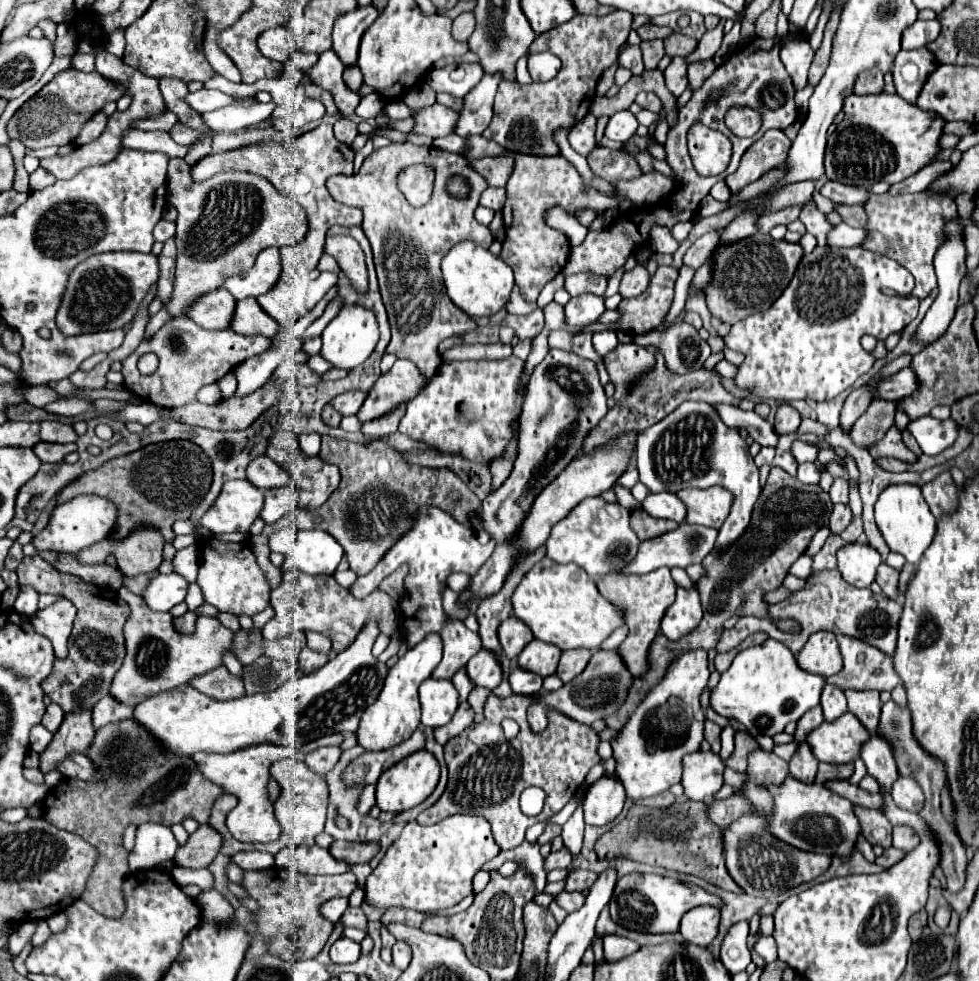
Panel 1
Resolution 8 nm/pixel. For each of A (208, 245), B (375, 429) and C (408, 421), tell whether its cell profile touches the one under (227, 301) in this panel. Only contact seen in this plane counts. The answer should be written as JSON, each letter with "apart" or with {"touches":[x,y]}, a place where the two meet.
{"A":{"touches":[199,295]},"B":"apart","C":"apart"}

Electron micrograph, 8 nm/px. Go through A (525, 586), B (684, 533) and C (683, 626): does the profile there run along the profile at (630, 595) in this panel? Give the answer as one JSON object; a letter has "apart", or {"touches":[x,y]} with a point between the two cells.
{"A":{"touches":[609,602]},"B":{"touches":[646,572]},"C":{"touches":[667,608]}}

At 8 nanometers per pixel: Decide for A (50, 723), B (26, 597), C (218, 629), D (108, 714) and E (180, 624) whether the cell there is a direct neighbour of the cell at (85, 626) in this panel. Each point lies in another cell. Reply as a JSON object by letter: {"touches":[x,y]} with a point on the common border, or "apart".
{"A":{"touches":[59,706]},"B":{"touches":[30,586]},"C":{"touches":[123,637]},"D":{"touches":[98,700]},"E":"apart"}

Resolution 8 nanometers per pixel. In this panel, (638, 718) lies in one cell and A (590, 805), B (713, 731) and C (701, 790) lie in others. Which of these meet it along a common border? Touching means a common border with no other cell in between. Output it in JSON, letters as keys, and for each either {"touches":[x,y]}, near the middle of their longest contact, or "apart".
{"A":{"touches":[623,787]},"B":{"touches":[703,728]},"C":{"touches":[681,762]}}

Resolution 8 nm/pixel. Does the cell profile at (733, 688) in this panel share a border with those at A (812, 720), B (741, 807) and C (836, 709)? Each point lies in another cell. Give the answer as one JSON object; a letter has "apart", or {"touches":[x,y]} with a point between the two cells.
{"A":{"touches":[807,711]},"B":"apart","C":{"touches":[820,692]}}

